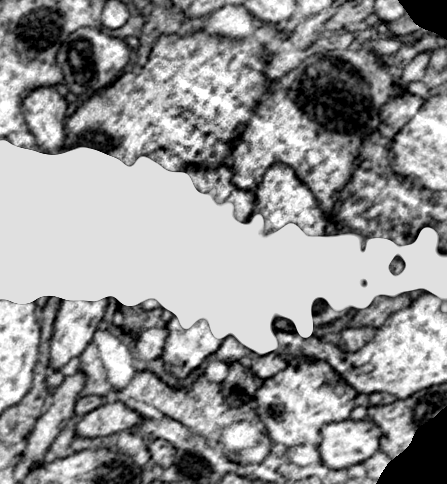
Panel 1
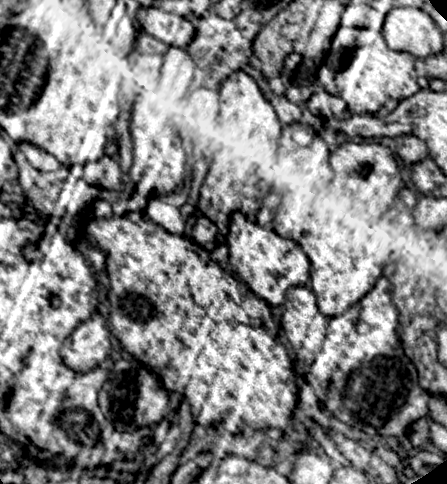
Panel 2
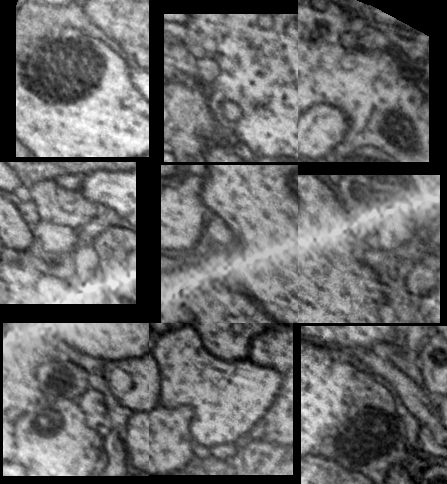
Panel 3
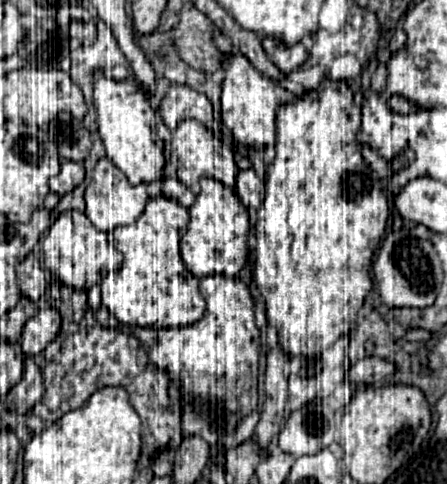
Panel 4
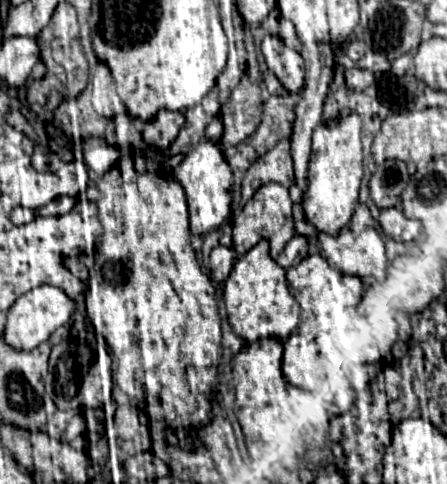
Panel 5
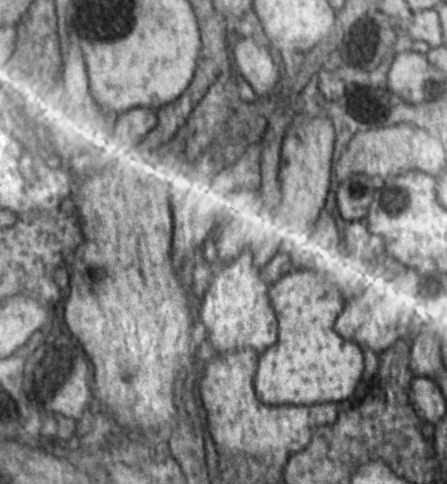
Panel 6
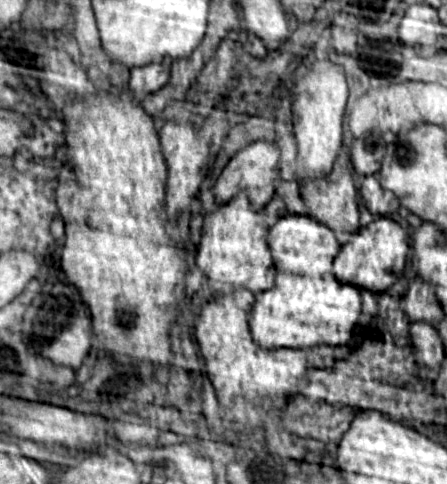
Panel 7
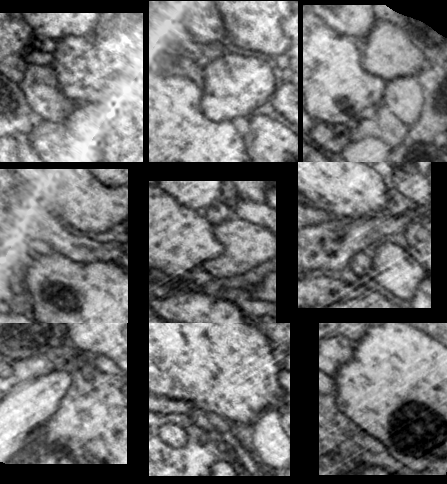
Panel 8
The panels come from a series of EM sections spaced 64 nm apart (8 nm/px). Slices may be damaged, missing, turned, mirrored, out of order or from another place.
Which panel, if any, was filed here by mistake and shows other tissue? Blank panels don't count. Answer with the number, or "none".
none

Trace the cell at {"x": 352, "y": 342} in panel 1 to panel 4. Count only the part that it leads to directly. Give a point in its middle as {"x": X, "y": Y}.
{"x": 30, "y": 278}

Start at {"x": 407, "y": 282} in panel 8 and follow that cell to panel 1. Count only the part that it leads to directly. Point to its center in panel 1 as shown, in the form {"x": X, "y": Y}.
{"x": 108, "y": 419}

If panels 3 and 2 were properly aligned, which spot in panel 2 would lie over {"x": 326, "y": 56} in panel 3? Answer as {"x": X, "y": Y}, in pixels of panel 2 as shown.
{"x": 7, "y": 363}

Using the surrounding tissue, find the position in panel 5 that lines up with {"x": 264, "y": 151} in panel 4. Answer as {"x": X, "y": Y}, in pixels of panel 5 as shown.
{"x": 199, "y": 229}

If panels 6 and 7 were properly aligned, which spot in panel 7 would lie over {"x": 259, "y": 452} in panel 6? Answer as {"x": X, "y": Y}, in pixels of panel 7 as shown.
{"x": 257, "y": 397}

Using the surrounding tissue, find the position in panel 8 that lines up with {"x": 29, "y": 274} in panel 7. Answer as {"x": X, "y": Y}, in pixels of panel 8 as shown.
{"x": 57, "y": 373}

